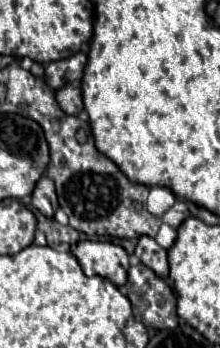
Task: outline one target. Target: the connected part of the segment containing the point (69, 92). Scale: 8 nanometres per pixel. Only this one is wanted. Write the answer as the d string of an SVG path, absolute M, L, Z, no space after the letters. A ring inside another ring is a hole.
M63 85L61 89L55 91L55 99L67 115L79 115L79 111L83 111L83 97L79 87Z

